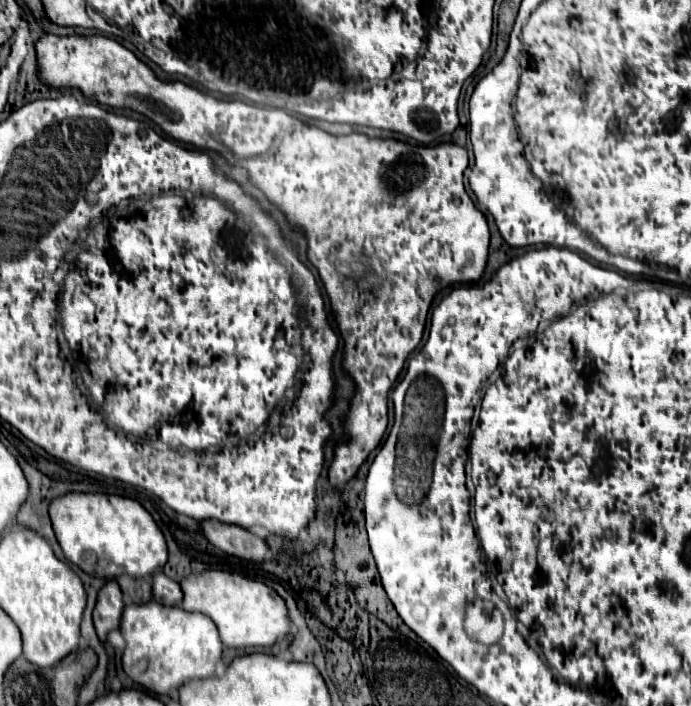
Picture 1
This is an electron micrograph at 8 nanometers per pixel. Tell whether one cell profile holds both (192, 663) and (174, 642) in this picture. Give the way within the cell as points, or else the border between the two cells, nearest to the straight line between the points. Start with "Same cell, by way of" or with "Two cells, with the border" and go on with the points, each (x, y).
Same cell, by way of (179, 655)

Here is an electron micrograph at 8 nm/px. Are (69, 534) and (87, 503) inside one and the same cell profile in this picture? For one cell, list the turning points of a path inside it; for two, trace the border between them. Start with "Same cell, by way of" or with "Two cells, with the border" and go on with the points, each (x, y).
Same cell, by way of (83, 518)

